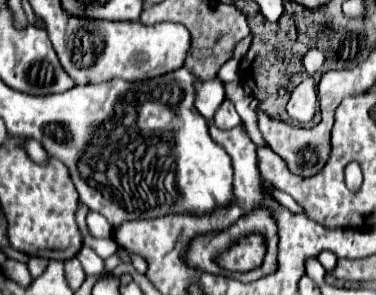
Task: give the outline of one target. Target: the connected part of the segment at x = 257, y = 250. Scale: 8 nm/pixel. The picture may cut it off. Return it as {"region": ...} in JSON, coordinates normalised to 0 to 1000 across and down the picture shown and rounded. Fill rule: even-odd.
{"region":[[[665,797],[665,803],[638,810],[633,824],[622,824],[612,837],[612,851],[596,858],[580,885],[590,905],[601,905],[612,919],[660,919],[697,892],[702,851],[707,851],[702,810],[691,797]]]}

